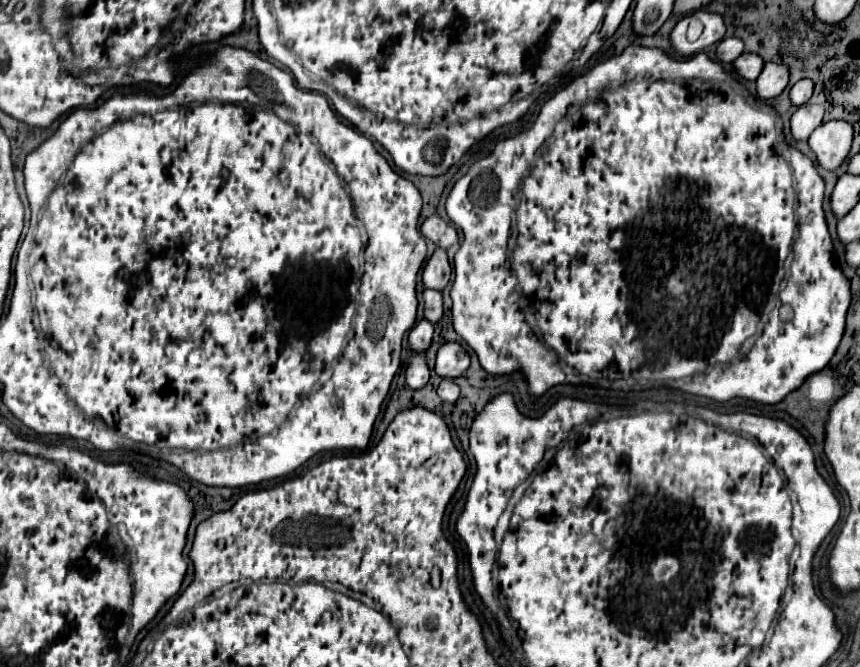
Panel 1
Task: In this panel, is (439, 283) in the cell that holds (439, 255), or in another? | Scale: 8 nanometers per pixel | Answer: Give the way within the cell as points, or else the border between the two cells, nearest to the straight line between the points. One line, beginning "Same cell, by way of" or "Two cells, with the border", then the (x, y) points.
Same cell, by way of (439, 269)

